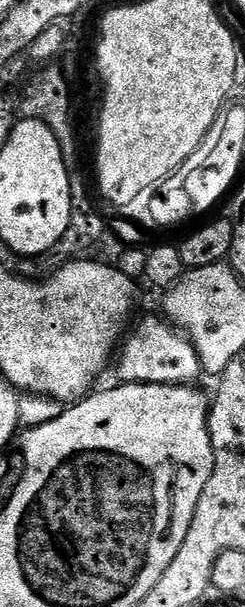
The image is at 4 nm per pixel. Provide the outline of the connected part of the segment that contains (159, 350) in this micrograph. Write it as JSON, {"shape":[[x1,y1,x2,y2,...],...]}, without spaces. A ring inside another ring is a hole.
{"shape":[[157,315,146,316,137,327,135,324,123,340,115,364,116,371,120,374,119,382,195,384,195,379,202,375,202,368,194,345,175,323]]}

